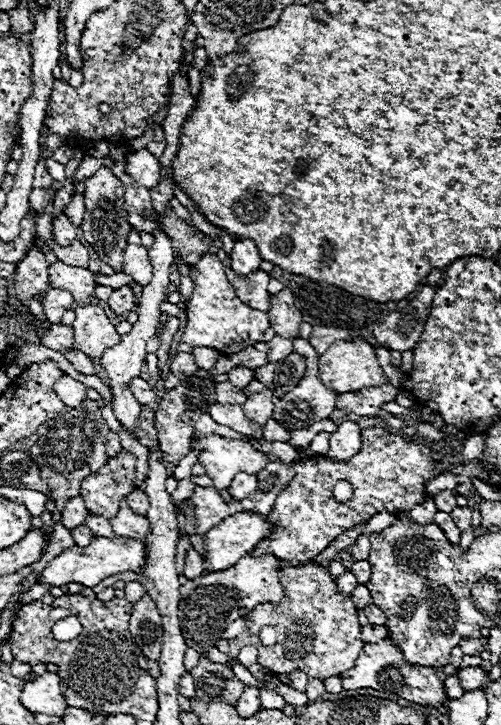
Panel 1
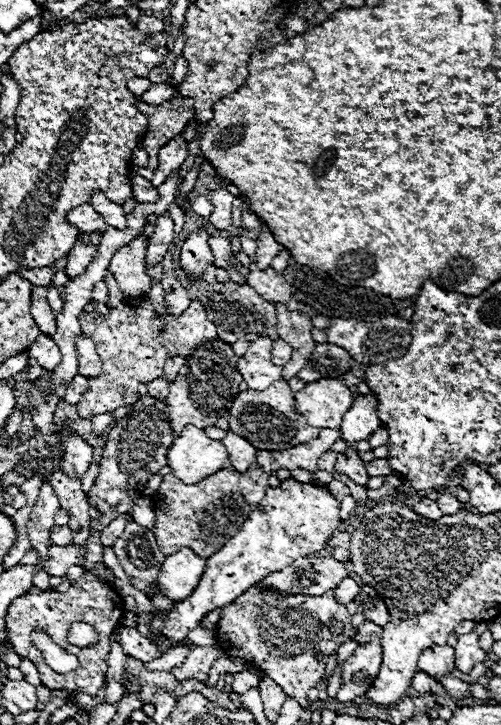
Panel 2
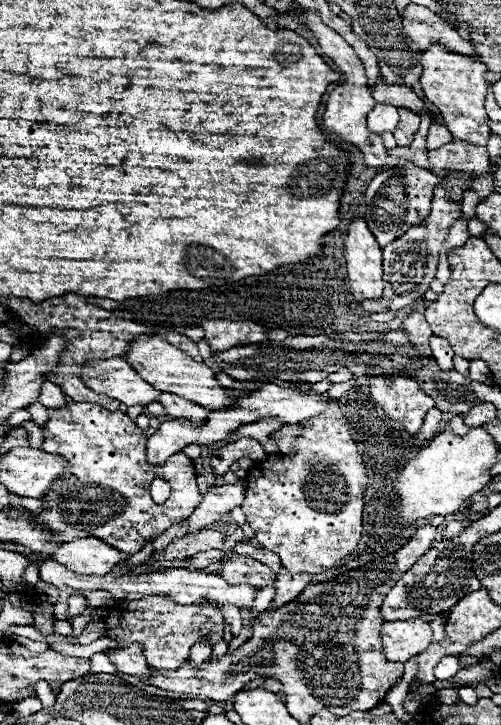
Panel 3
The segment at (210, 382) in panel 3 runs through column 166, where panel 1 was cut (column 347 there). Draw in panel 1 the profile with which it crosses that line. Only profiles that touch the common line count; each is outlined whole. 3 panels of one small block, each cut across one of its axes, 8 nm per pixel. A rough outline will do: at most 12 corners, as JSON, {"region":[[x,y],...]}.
{"region":[[334,342],[318,358],[326,388],[344,394],[390,384],[374,348]]}

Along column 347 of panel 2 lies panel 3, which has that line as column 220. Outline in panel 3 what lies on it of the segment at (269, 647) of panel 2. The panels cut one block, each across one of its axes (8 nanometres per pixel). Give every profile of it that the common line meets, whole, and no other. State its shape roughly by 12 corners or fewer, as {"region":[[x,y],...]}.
{"region":[[144,596],[108,610],[116,650],[140,644],[148,666],[176,670],[222,610]]}

